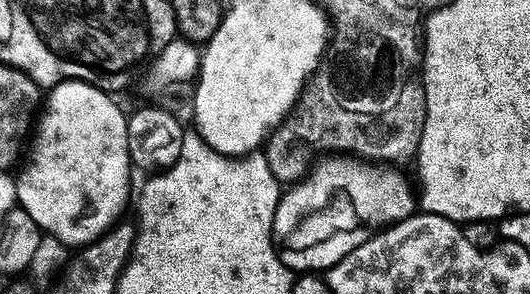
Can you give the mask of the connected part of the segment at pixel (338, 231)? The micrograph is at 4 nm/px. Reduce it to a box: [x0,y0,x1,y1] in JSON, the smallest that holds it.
[272,159,418,271]

